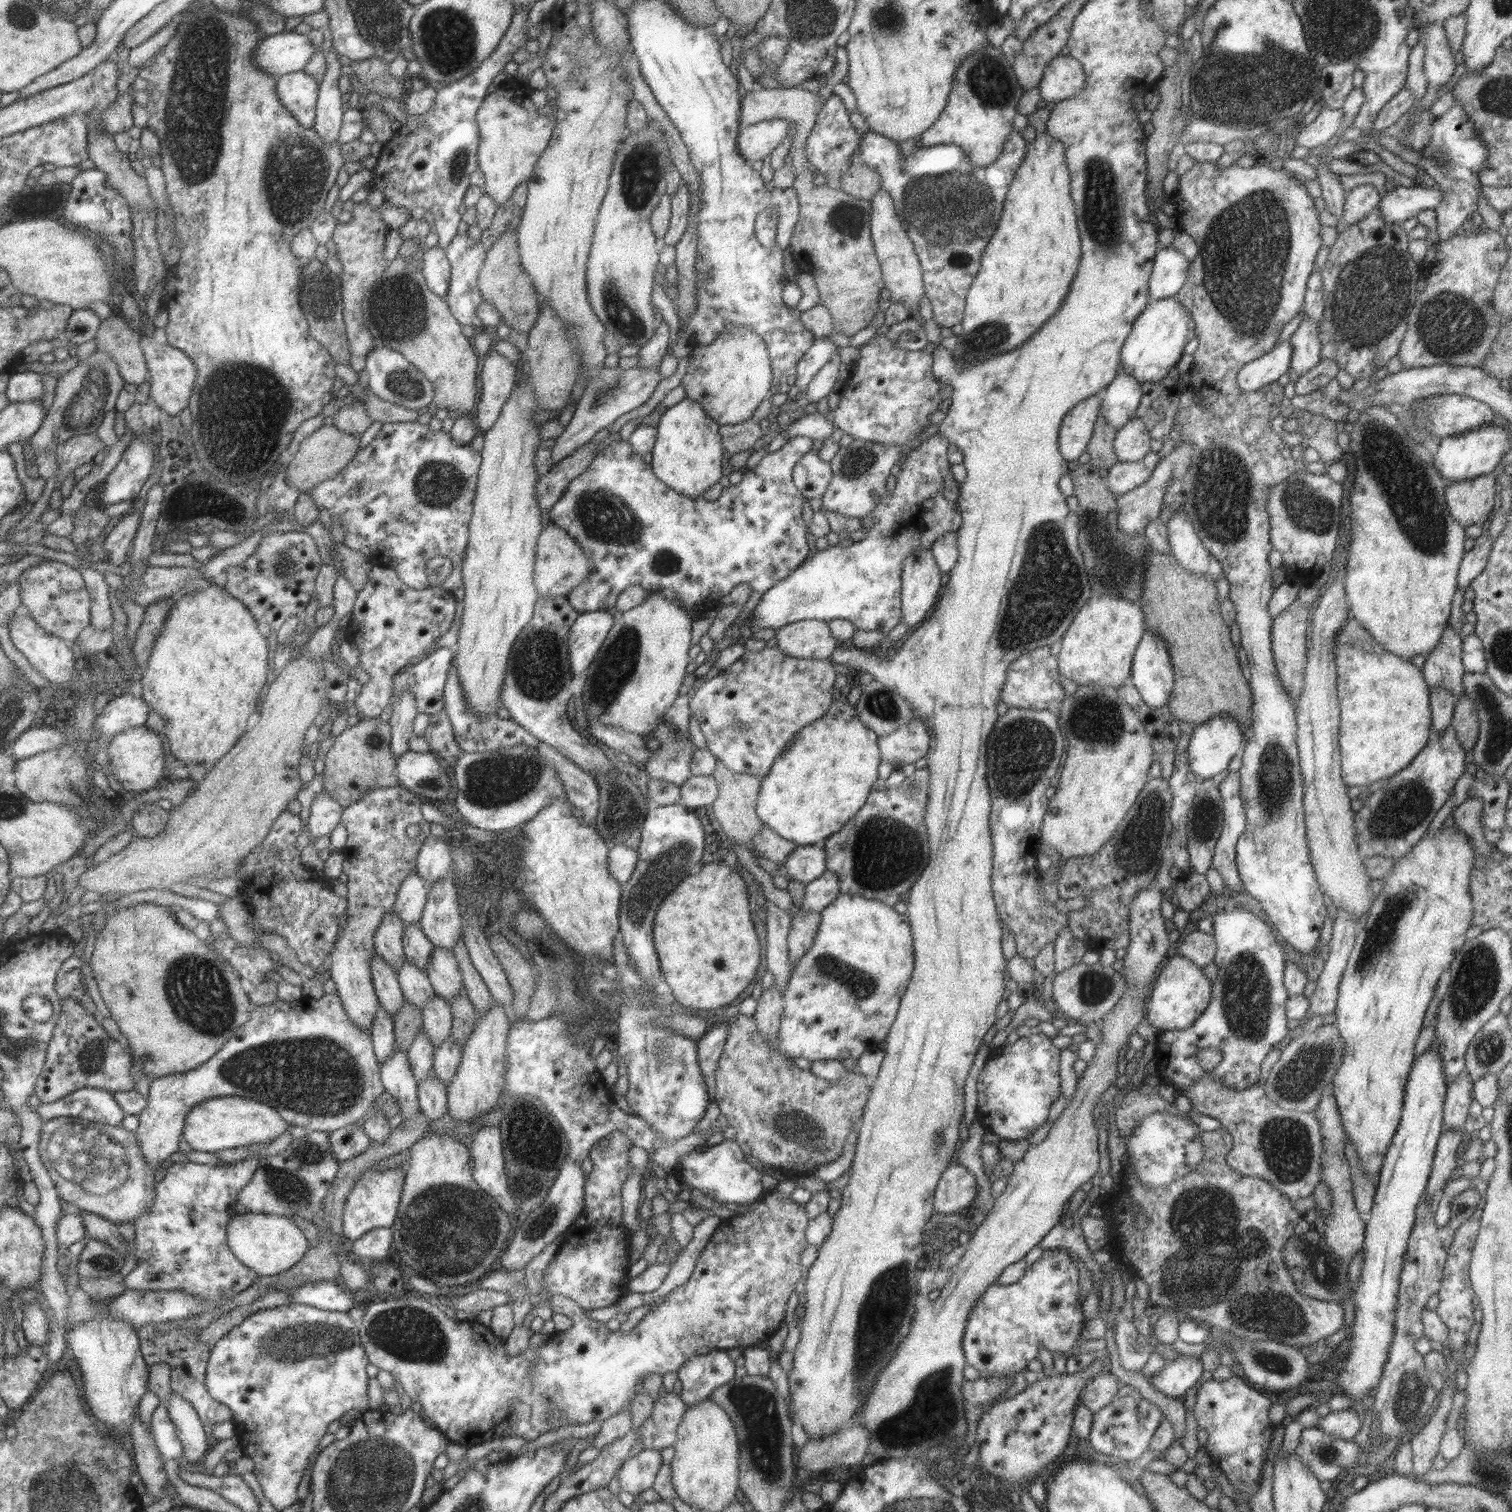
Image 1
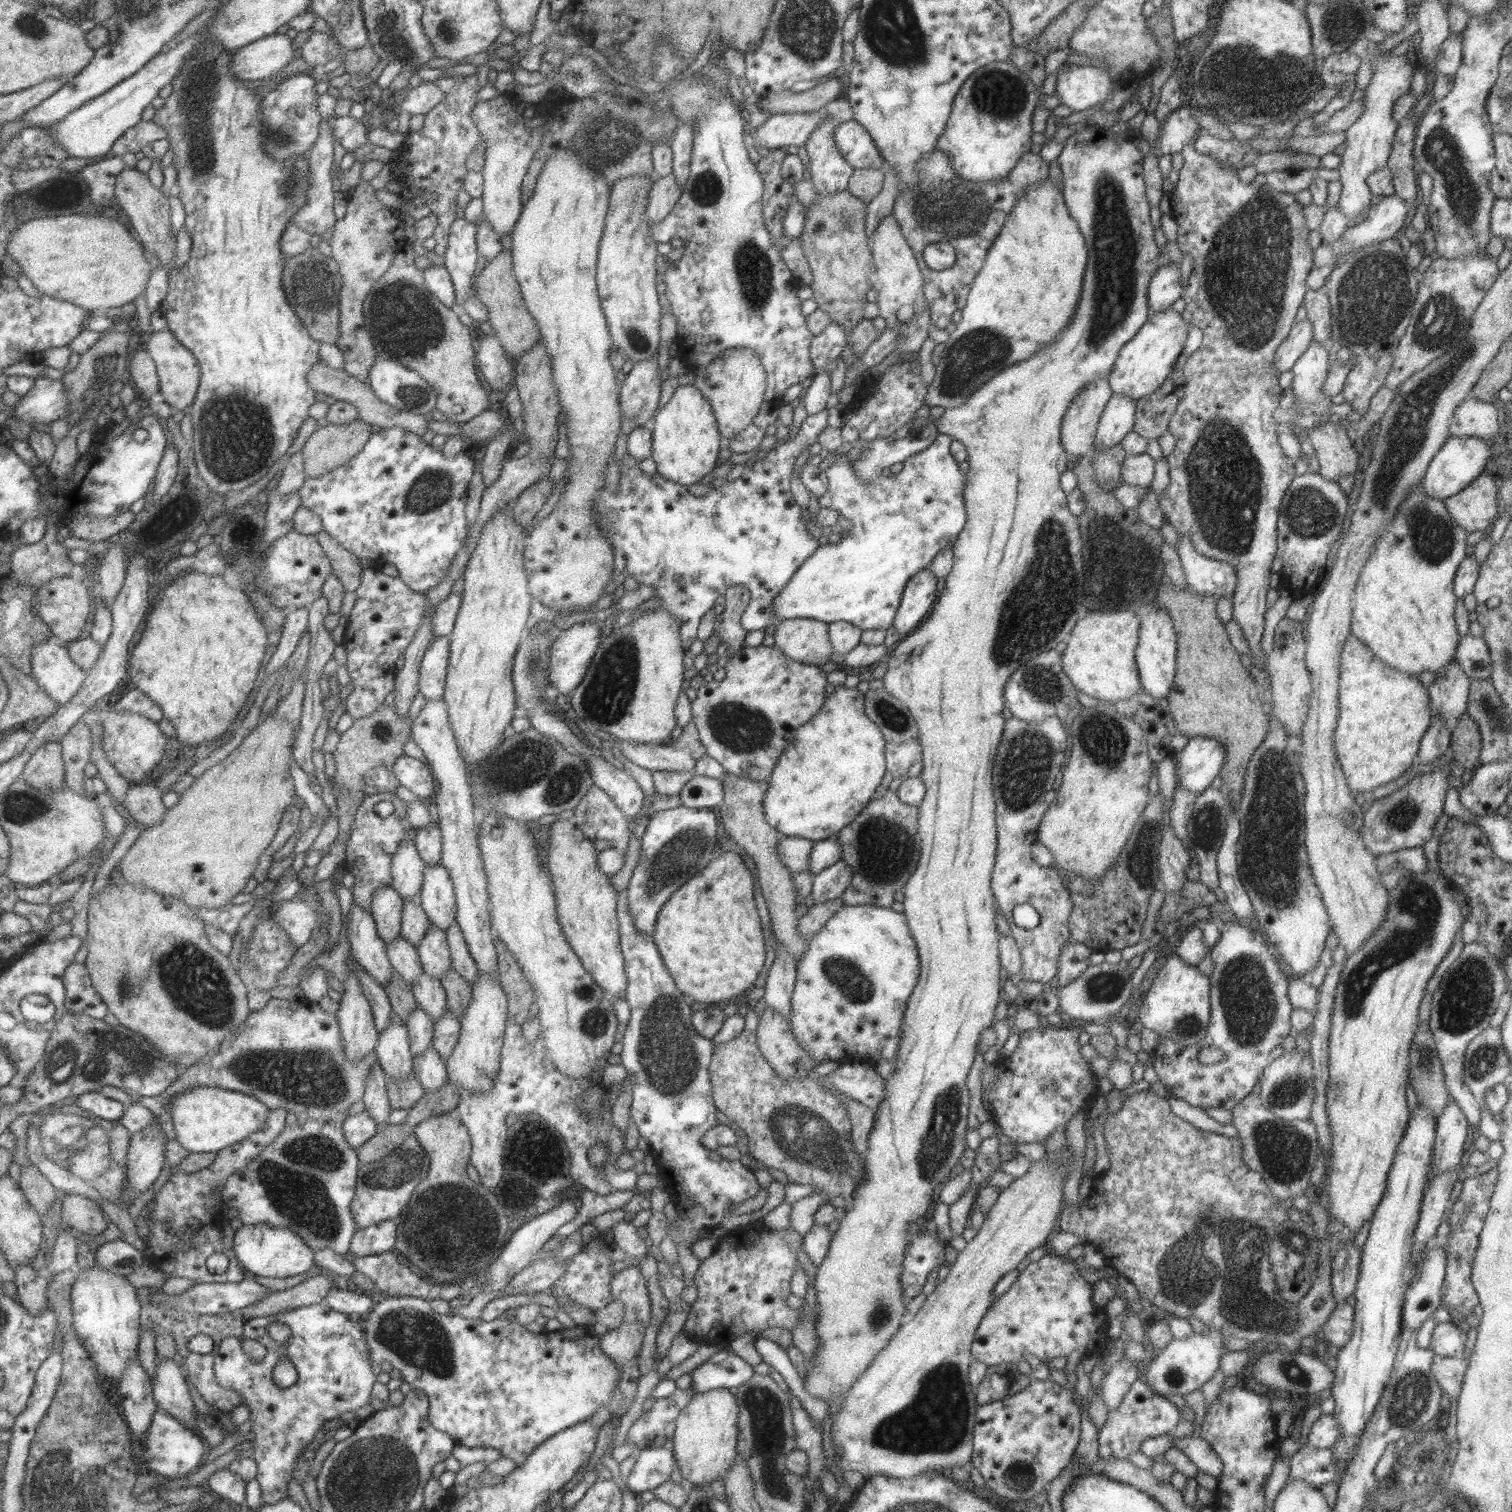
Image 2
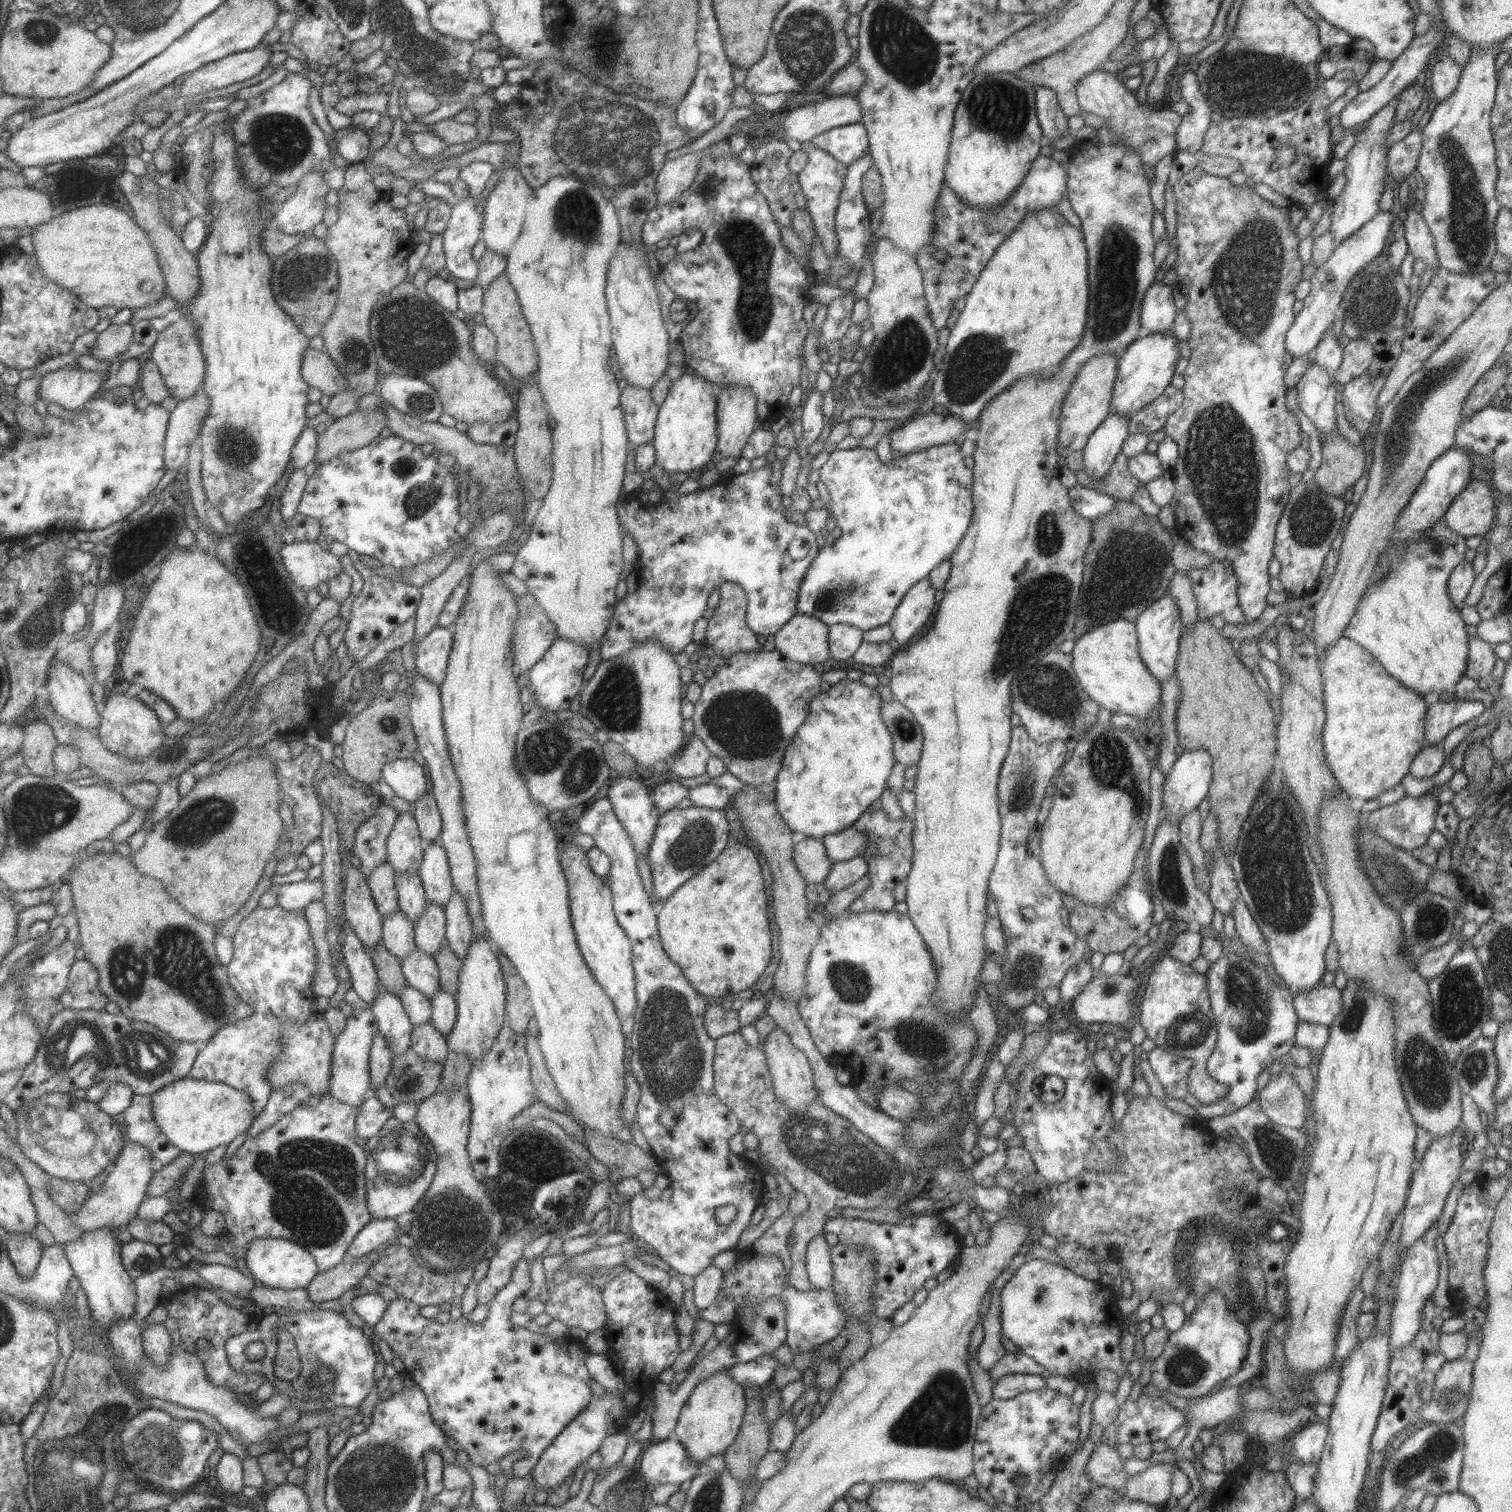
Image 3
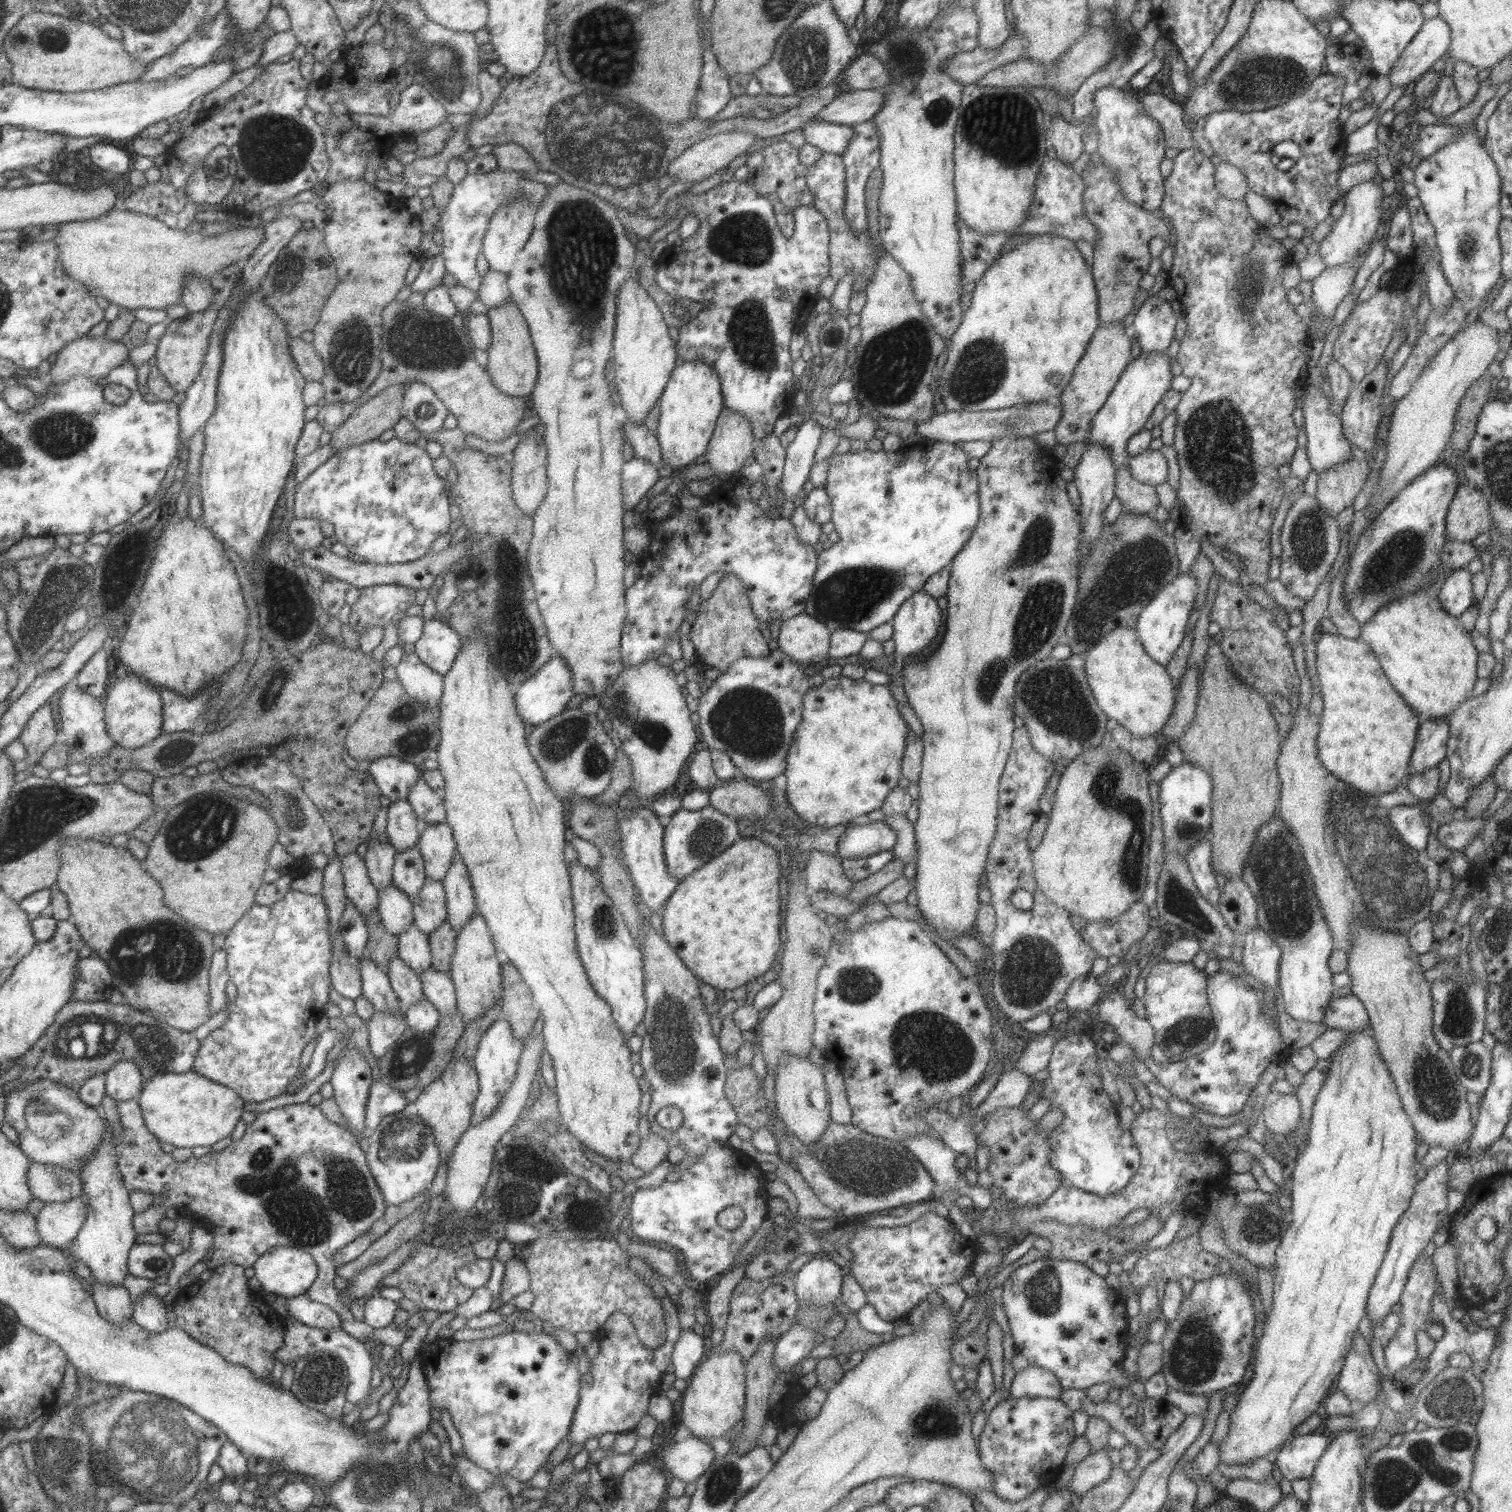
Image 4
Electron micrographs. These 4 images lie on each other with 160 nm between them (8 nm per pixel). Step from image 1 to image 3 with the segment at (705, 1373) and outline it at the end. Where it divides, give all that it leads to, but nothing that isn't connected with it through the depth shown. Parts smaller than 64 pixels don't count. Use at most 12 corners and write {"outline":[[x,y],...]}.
{"outline":[[771,1353],[729,1367],[743,1388],[761,1387],[778,1365]]}

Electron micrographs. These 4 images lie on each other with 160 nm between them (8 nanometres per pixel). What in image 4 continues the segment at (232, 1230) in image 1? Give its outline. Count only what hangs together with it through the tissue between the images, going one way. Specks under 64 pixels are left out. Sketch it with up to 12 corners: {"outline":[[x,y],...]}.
{"outline":[[278,1246],[252,1264],[260,1288],[303,1294],[317,1267],[304,1250]]}

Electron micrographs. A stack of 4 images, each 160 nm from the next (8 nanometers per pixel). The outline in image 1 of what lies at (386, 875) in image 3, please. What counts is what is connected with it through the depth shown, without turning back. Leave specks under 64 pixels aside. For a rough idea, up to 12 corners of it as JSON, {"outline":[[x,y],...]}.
{"outline":[[388,912],[373,935],[374,954],[394,971],[405,961],[404,926]]}

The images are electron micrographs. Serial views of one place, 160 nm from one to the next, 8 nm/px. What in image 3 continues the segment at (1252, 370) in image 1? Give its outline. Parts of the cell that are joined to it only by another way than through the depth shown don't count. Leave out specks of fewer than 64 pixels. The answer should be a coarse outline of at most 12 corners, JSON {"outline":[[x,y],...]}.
{"outline":[[1379,208],[1340,240],[1309,279],[1285,333],[1311,355],[1337,316],[1348,280],[1383,252],[1393,214]]}

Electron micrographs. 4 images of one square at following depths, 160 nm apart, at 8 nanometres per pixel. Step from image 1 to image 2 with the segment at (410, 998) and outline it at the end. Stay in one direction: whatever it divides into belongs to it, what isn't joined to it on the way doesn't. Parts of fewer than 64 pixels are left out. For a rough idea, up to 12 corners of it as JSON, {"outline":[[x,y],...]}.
{"outline":[[403,937],[390,942],[392,970],[411,987],[422,966],[418,952]]}

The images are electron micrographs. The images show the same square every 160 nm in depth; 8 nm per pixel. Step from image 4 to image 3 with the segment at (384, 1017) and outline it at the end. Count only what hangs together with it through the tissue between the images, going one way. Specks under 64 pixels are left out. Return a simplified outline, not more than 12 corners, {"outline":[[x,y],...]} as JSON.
{"outline":[[376,1032],[368,1056],[369,1094],[384,1085],[392,1057]]}

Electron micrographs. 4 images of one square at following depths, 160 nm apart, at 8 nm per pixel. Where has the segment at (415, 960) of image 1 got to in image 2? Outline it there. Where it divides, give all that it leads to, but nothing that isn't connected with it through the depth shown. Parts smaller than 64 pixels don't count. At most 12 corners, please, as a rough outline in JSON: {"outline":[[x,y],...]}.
{"outline":[[418,899],[403,900],[399,934],[418,947],[430,929]]}

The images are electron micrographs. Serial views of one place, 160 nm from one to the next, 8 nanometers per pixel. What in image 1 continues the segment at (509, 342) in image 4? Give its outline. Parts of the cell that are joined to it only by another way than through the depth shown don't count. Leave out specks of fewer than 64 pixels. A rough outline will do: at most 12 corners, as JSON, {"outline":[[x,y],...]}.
{"outline":[[516,229],[487,250],[478,275],[501,323],[528,332],[541,300],[521,268]]}

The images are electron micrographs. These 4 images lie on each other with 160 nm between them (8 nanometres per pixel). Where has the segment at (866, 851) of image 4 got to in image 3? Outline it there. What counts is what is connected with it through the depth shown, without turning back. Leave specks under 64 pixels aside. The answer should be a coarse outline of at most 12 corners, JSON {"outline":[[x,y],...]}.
{"outline":[[852,827],[819,839],[832,863],[859,857],[866,836]]}

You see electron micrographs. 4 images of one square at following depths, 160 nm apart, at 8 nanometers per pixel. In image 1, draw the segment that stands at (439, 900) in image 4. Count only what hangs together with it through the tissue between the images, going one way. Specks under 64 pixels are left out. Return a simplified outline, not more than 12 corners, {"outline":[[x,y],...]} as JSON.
{"outline":[[434,947],[426,975],[434,994],[447,1003],[463,989],[450,950]]}

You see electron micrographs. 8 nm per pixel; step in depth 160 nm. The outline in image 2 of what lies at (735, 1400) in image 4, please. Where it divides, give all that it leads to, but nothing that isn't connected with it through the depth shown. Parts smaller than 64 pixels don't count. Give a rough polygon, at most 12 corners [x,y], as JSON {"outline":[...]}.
{"outline":[[725,1388],[679,1411],[672,1453],[685,1486],[734,1463],[738,1410]]}

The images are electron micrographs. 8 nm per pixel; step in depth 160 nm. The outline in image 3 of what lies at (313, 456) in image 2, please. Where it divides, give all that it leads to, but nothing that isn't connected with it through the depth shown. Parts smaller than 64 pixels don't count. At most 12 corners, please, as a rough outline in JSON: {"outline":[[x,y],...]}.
{"outline":[[381,406],[317,433],[314,461],[363,448],[384,426]]}

